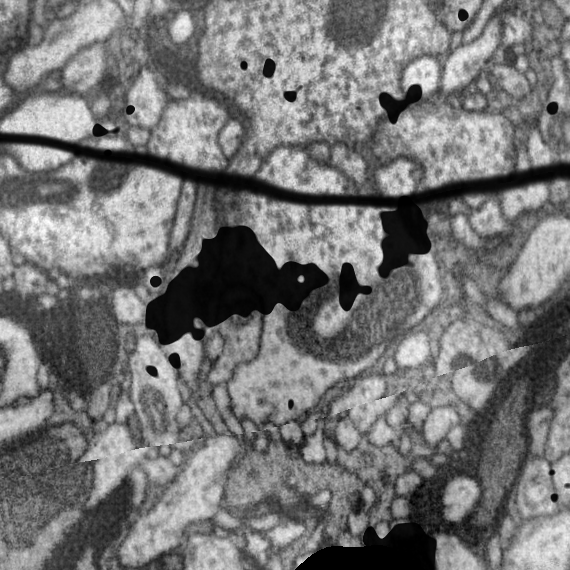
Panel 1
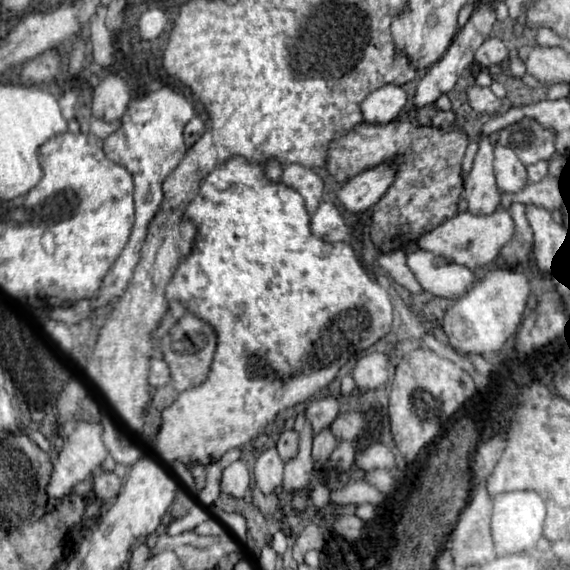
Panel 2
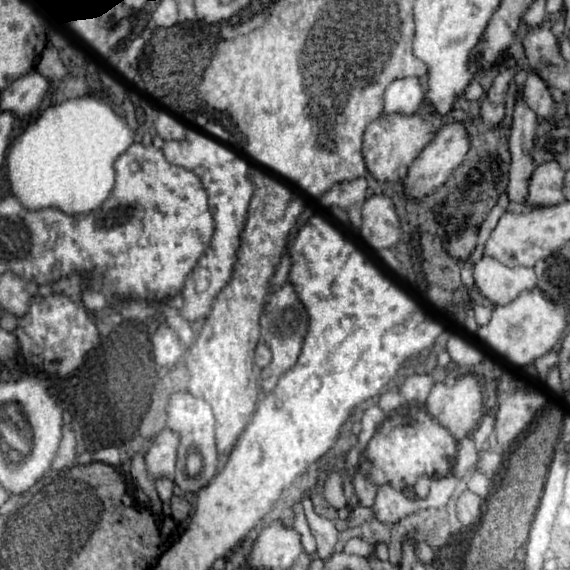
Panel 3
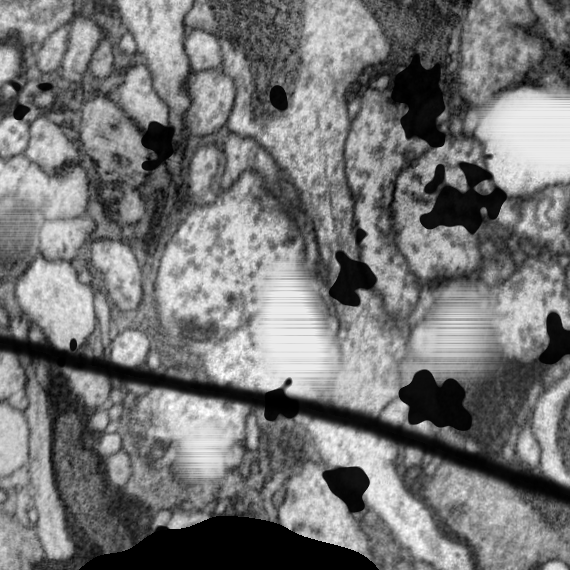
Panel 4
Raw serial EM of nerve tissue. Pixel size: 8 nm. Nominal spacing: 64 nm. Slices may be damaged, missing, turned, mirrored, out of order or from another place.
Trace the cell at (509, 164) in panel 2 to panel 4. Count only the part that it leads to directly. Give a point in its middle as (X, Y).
(47, 145)

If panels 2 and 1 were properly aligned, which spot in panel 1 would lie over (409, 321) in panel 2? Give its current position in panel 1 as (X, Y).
(455, 292)

